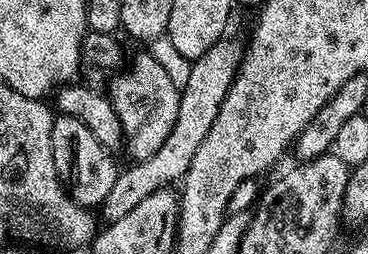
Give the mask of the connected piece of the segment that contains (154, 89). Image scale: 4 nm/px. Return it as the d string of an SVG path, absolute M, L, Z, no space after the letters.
M146 50L136 55L130 64L128 62L123 70L117 71L112 77L112 85L106 88L106 95L122 126L123 147L128 148L133 161L150 158L150 154L154 154L154 150L159 150L162 142L166 142L170 130L174 130L174 122L178 119L180 89L170 82L166 70L162 70L162 66Z

